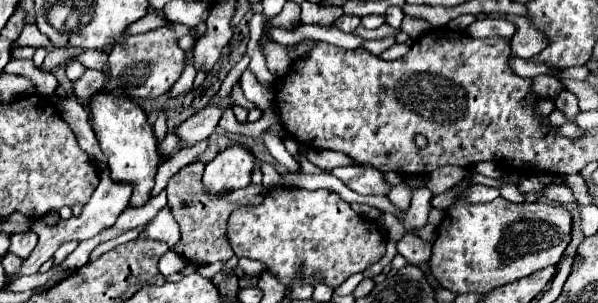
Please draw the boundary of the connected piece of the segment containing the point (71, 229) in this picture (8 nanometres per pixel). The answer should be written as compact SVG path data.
M104 170L100 174L100 184L98 188L94 190L92 194L92 200L84 206L82 214L80 216L72 216L68 220L60 220L56 226L46 226L42 220L36 220L34 222L34 232L40 234L40 240L38 240L38 246L32 250L32 254L24 260L24 272L22 274L34 274L38 272L38 268L54 256L54 252L68 240L90 240L94 238L96 234L100 234L102 230L114 226L114 222L118 220L118 216L128 208L128 200L130 200L130 194L132 194L132 188L128 188L128 184L116 184L110 180L108 176L108 170Z

